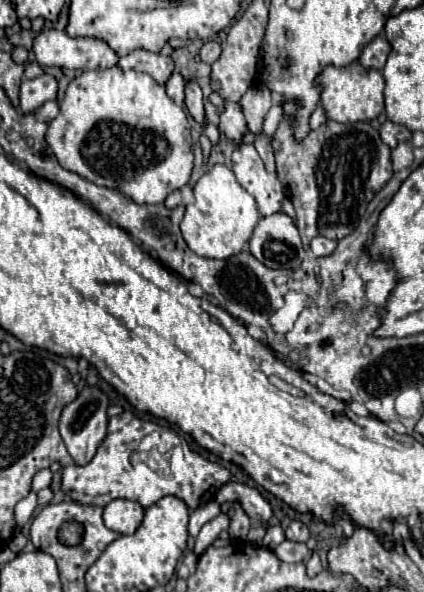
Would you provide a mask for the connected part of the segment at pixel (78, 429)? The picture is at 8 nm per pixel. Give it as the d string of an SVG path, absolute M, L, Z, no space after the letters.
M85 386L85 390L71 402L63 408L63 414L61 414L61 422L59 422L59 432L61 432L61 438L73 458L73 462L77 466L85 466L91 462L91 458L95 456L97 448L101 446L103 438L105 438L105 432L107 432L107 396L99 390L99 388L89 388Z

